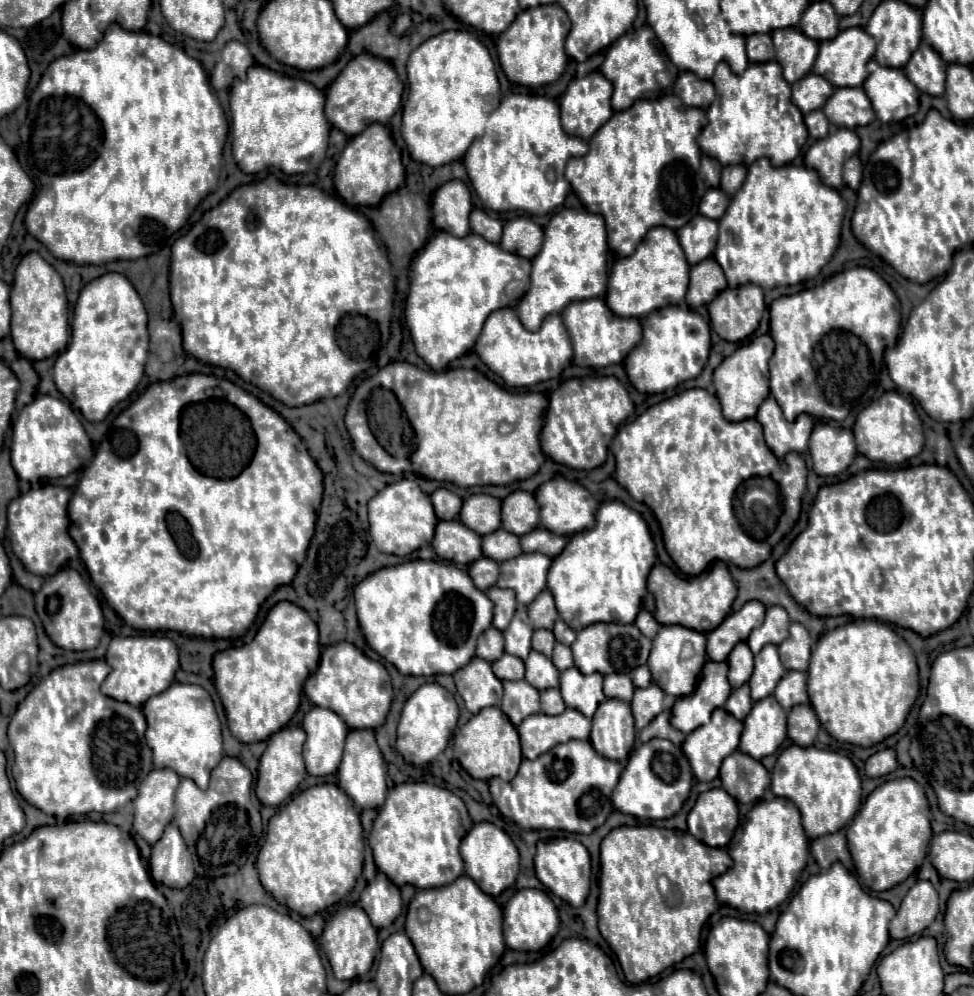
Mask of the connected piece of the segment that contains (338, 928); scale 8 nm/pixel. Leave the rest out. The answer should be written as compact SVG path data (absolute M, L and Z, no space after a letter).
M358 904L348 906L332 916L332 920L326 924L322 938L320 938L320 948L324 950L332 972L338 980L354 980L362 974L366 974L372 968L376 950L378 950L378 936L376 928L370 924L366 912Z

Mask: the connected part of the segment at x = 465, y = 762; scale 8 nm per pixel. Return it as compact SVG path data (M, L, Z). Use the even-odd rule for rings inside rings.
M498 706L484 708L476 716L472 716L466 726L460 728L460 764L472 778L480 780L490 780L494 776L510 782L518 766L522 762L522 752L520 752L520 740L514 724L506 720L506 714Z

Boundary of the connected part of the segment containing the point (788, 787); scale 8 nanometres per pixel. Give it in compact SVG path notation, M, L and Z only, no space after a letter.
M794 744L782 750L772 770L770 790L774 796L788 798L796 804L808 838L820 838L846 828L862 802L860 776L852 760L844 754L818 750L814 746L798 748Z

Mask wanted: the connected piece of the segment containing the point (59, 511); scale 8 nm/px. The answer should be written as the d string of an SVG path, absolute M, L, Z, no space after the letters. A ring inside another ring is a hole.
M44 486L14 498L8 506L8 538L16 558L38 576L52 576L62 570L68 560L78 556L78 548L68 534L68 502L72 492L62 486Z

